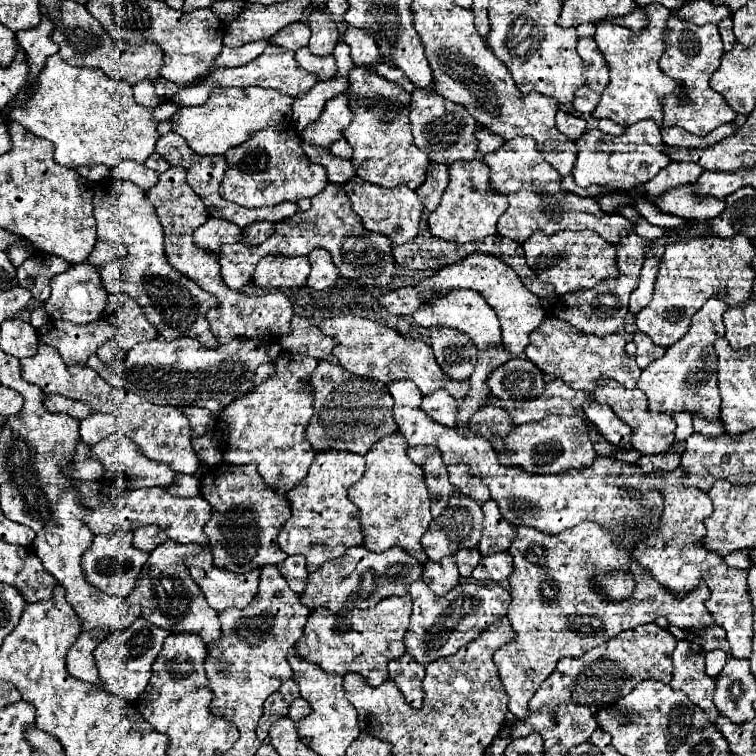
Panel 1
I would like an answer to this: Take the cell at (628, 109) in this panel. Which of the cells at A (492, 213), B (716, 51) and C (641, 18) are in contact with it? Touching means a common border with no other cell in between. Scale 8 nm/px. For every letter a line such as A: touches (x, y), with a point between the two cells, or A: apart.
A: apart
B: touches (665, 73)
C: touches (628, 28)

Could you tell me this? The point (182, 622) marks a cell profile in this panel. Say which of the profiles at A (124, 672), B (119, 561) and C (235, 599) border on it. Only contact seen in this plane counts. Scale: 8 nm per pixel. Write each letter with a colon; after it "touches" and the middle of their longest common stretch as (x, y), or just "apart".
A: touches (155, 625)
B: touches (138, 575)
C: touches (194, 580)

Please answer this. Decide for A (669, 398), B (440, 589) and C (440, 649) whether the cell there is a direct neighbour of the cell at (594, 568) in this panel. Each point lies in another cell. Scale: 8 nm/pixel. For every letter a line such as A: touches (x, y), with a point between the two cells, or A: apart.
A: apart
B: apart
C: touches (509, 603)

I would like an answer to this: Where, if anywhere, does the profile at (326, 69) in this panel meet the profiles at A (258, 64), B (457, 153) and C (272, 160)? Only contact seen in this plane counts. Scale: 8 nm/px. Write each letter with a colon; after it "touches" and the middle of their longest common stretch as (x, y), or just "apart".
A: touches (306, 69)
B: apart
C: apart

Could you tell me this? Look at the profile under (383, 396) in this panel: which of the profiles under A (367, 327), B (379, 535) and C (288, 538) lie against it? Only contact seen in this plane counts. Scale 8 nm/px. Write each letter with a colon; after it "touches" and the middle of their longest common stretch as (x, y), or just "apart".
A: touches (359, 376)
B: touches (379, 441)
C: touches (341, 450)

